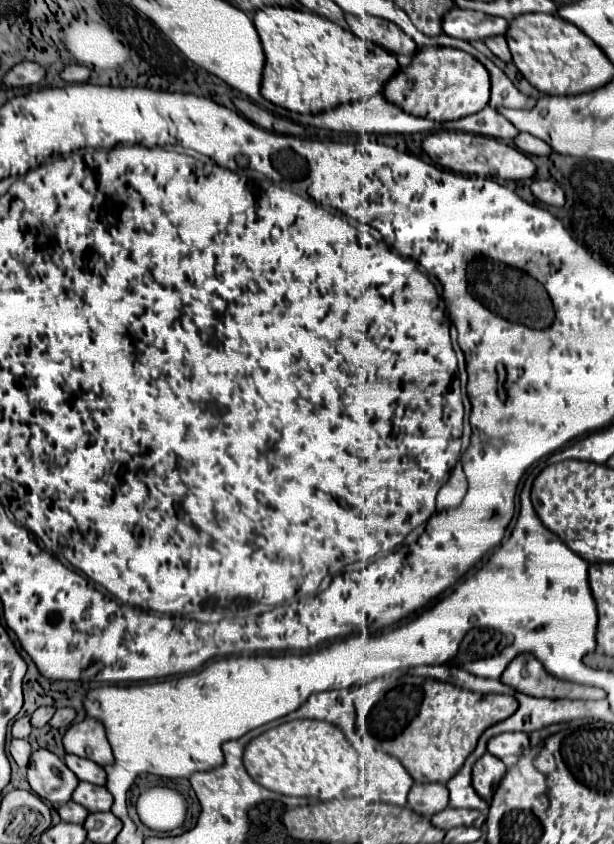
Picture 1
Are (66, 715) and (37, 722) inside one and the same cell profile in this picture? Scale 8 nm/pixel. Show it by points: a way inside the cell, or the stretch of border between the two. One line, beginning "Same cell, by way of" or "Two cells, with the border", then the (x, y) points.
Two cells, with the border (49, 724), (50, 720), (52, 719), (52, 716), (54, 716), (57, 709)

